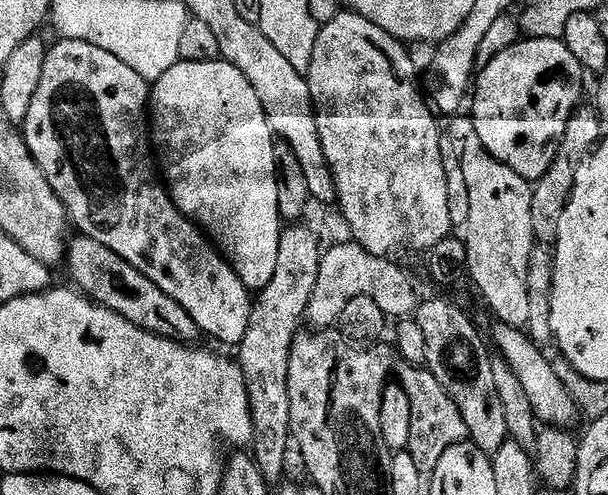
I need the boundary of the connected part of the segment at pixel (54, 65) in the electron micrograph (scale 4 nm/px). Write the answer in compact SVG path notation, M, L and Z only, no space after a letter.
M61 39L56 43L60 44L51 45L48 48L48 57L42 66L42 82L38 86L38 94L34 94L34 102L30 102L30 114L26 114L24 119L22 135L34 162L38 162L38 166L42 170L42 174L46 174L54 194L58 194L58 198L64 203L64 210L68 214L69 221L74 225L75 231L94 238L94 242L102 242L102 246L106 246L106 250L114 250L114 254L118 254L118 258L126 258L126 262L130 262L130 266L134 266L134 270L146 274L146 278L150 278L150 282L154 282L154 286L158 286L158 290L170 294L170 298L174 298L174 302L178 302L178 306L182 306L182 310L186 310L186 314L190 314L190 318L194 318L194 322L205 337L213 336L214 339L221 340L224 344L238 346L242 342L242 338L246 338L246 326L250 326L250 314L254 303L253 293L244 285L244 280L232 268L227 259L217 251L211 239L193 221L180 213L178 206L169 196L163 179L158 175L158 164L154 159L154 149L150 143L149 81L143 80L138 73L130 70L130 66L126 66L126 62L122 62L122 58L114 58L114 54L110 54L110 50L102 50L90 42L81 40Z

